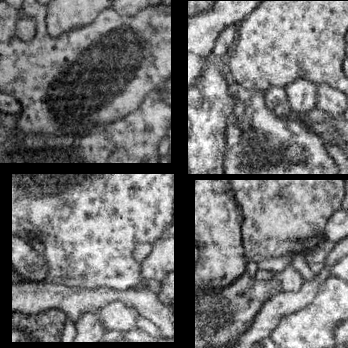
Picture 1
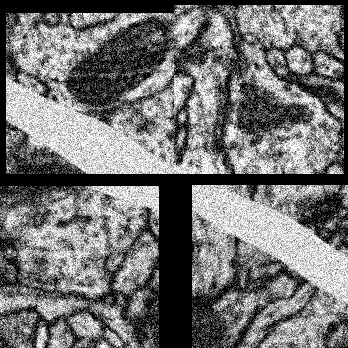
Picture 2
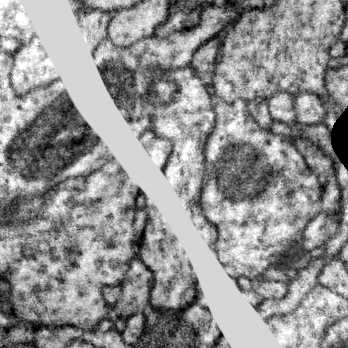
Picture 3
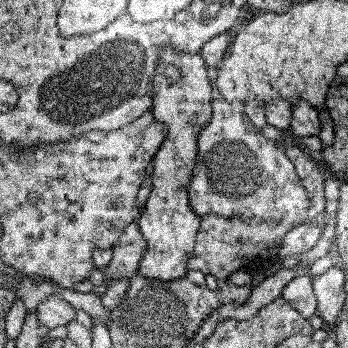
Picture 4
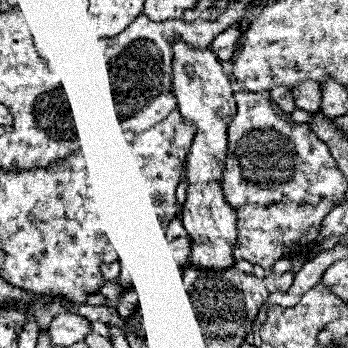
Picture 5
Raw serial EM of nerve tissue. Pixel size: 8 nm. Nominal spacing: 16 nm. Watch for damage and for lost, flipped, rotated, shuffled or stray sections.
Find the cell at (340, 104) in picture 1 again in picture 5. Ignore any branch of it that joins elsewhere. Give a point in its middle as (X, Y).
(336, 103)

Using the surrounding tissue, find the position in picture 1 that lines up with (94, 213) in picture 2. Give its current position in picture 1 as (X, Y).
(120, 205)

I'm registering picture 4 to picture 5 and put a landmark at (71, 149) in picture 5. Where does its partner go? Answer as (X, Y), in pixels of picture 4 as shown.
(73, 134)

